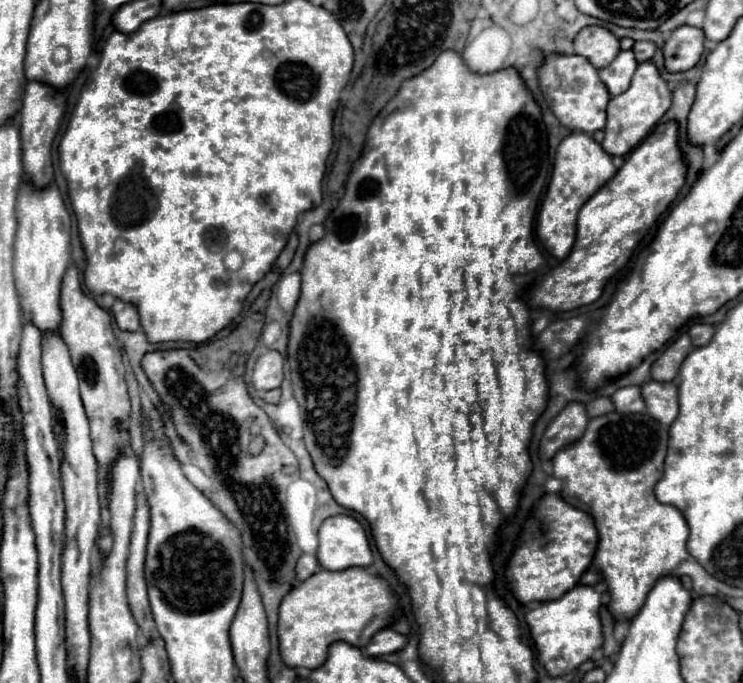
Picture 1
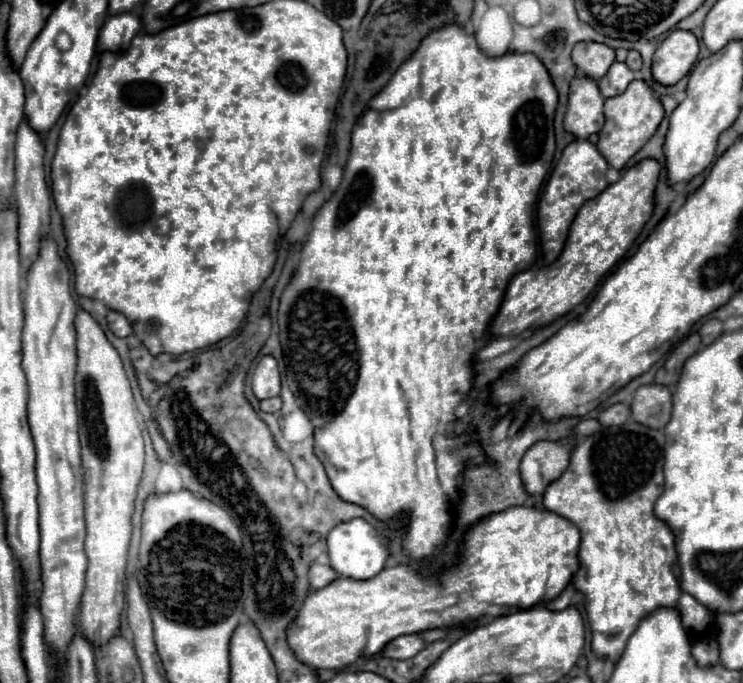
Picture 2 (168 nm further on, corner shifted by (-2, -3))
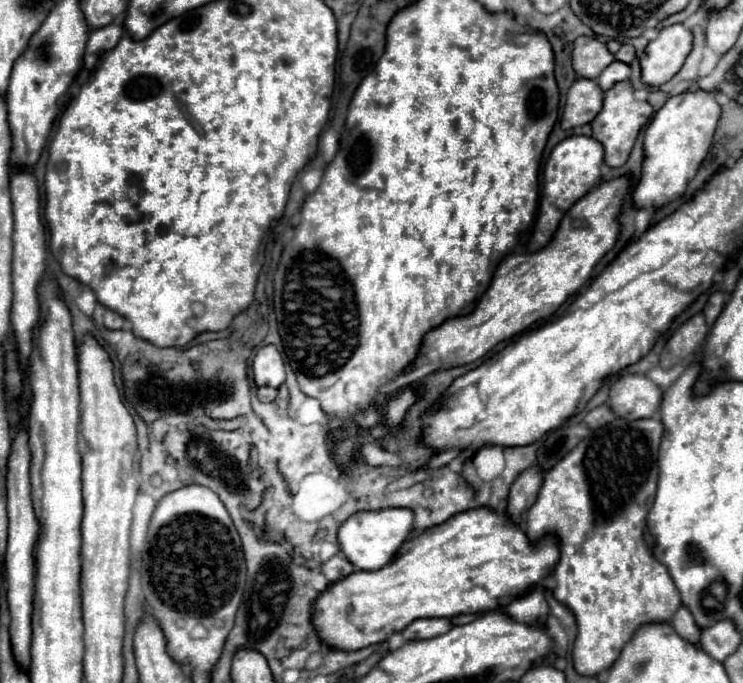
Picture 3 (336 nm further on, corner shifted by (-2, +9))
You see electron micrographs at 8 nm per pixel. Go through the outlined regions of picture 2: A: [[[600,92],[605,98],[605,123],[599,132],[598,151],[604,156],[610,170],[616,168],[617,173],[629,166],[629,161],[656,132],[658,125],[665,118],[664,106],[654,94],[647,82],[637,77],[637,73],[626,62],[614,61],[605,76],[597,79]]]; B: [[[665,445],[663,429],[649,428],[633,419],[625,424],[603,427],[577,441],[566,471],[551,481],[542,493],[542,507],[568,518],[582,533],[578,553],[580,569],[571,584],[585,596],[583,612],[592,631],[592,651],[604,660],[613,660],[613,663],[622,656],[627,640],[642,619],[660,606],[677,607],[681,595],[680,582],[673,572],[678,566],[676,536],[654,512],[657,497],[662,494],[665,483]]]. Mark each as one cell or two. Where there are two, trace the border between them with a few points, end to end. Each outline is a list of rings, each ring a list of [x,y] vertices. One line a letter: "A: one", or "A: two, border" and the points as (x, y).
A: two, border (637, 77), (621, 93), (605, 99)
B: one

